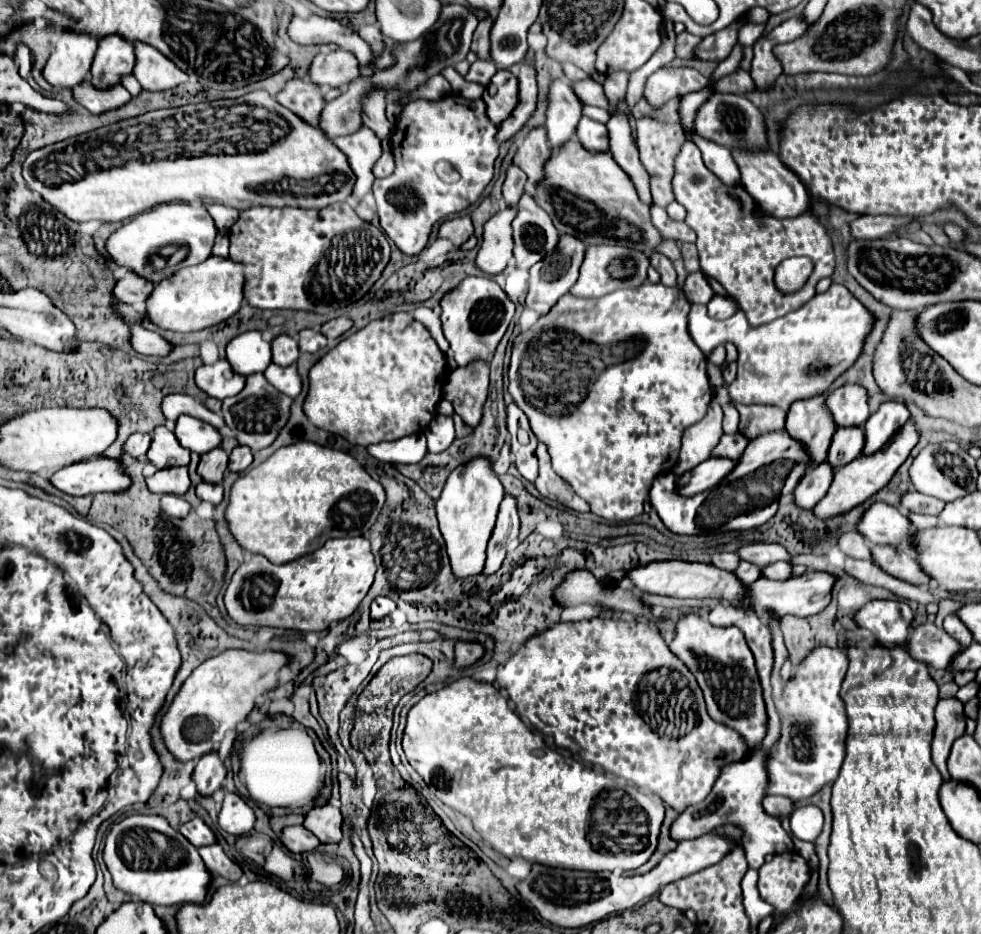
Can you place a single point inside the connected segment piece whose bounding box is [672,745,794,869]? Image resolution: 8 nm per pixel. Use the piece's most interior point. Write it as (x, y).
(736, 798)

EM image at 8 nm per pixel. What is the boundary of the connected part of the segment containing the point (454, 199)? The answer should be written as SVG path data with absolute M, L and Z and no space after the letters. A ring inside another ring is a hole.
M448 95L440 101L418 100L409 104L414 104L414 117L402 117L390 139L396 169L390 177L376 179L372 191L384 233L402 253L416 255L424 249L436 221L452 213L460 213L478 201L486 185L492 181L498 141L496 125L492 125L484 115L482 98L470 101ZM398 187L412 189L420 203L408 211L398 207L394 203Z

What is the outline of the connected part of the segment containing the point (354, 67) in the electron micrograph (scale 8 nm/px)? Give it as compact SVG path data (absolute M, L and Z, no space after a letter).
M332 51L330 55L316 55L310 65L310 79L316 85L346 87L360 75L360 65L352 53Z

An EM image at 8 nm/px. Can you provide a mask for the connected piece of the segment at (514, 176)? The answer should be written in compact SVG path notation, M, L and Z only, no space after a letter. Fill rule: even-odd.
M512 163L506 171L506 181L504 181L504 187L502 187L506 205L516 207L516 203L520 201L524 189L526 189L526 181L528 181L528 177L524 177L524 171L518 165Z

